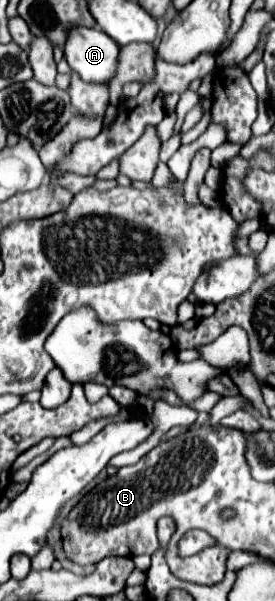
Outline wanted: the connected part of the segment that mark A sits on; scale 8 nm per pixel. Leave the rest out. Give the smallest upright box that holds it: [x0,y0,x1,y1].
[65,26,119,84]

